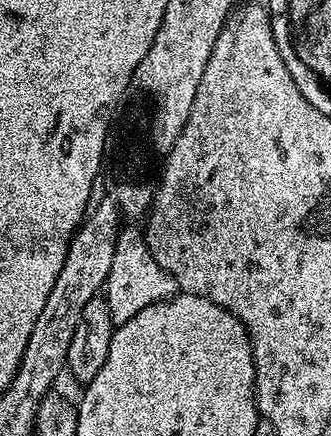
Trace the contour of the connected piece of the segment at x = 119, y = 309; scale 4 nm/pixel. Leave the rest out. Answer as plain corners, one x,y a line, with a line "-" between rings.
124,228
119,234
115,244
115,254
113,255
113,267
109,267
107,284
105,286
105,296
109,303
109,315
116,326
121,326
137,311
145,311
158,301
165,301
168,297
176,296
177,286
173,275
153,259
153,255
147,246
146,236
135,229

